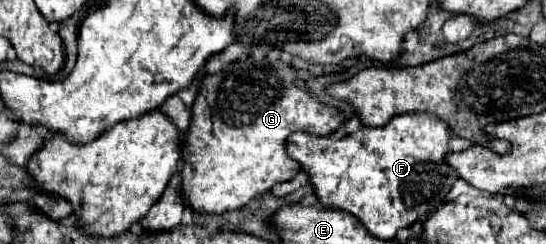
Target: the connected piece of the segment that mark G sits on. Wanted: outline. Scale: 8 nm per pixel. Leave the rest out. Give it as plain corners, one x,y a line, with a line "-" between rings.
246,60
246,62
236,62
236,64
228,64
220,74
210,74
202,80
200,84
200,92
194,100
194,106
192,106
192,120
190,120
190,126
188,130
182,134
182,170
180,170
180,176
182,176
182,188
180,192
184,194
184,202
188,202
188,206
194,210
194,212
200,212
200,214
224,214
224,212
230,212
230,210
238,210
242,206
246,206
254,196
258,194
264,194
268,192
274,184
278,182
288,182
292,180
298,172
300,172
300,166
288,158
288,154
284,152
284,140
288,138
288,134
292,132
308,132
308,134
314,134
314,136
328,136
332,134
338,126
342,124
342,114
336,110
336,108
330,108
330,106
324,106
318,102
316,96
312,96
306,86
302,86
298,82
298,74
296,70
292,70
288,64
284,62
262,62
262,64
256,64
252,60

